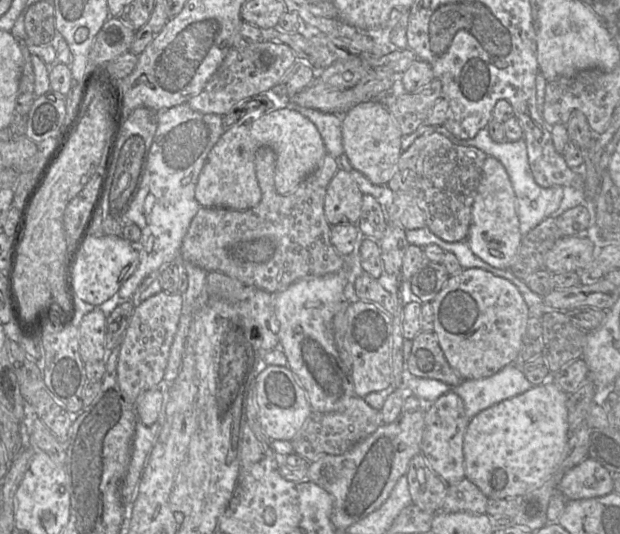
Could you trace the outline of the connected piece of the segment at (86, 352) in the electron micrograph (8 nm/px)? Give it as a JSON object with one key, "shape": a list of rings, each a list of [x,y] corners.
{"shape":[[[94,308],[81,318],[76,318],[79,331],[79,353],[85,362],[103,361],[105,355],[105,336],[106,336],[106,315],[99,308]]]}

